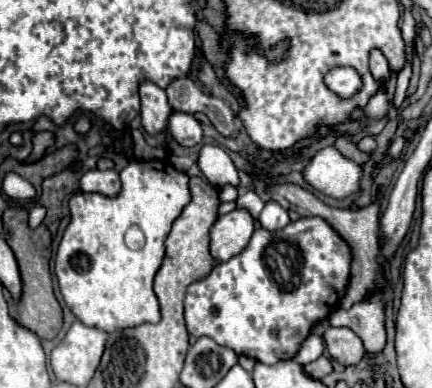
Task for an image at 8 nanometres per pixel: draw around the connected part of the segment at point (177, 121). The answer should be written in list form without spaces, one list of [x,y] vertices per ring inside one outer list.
[[[173,111],[169,117],[169,133],[181,147],[193,147],[203,139],[203,129],[199,121],[193,115],[179,111]]]

